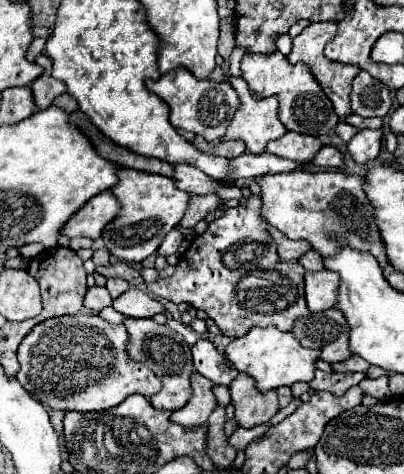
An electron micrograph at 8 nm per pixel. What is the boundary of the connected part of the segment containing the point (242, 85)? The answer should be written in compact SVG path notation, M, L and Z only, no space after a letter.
M230 78L230 84L240 96L240 108L230 122L226 140L242 140L248 152L262 154L270 140L288 132L278 118L278 98L256 98L242 78Z

